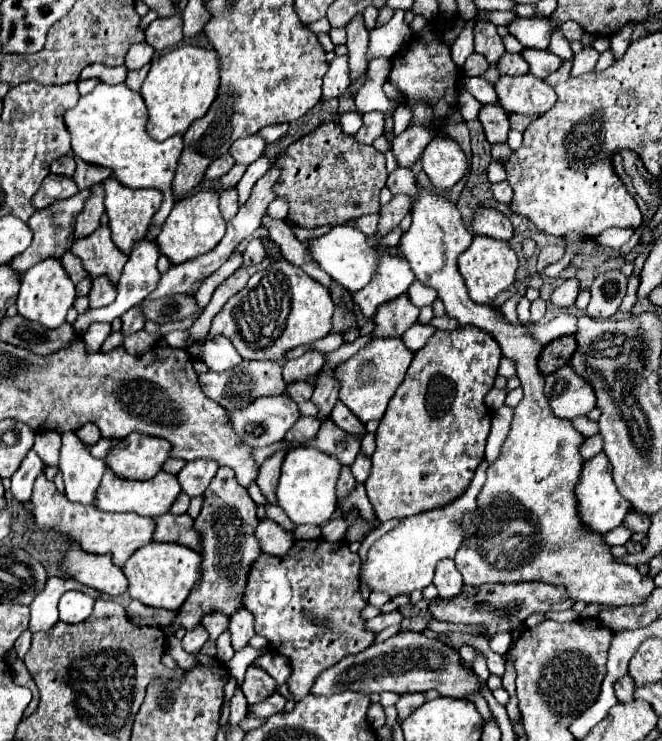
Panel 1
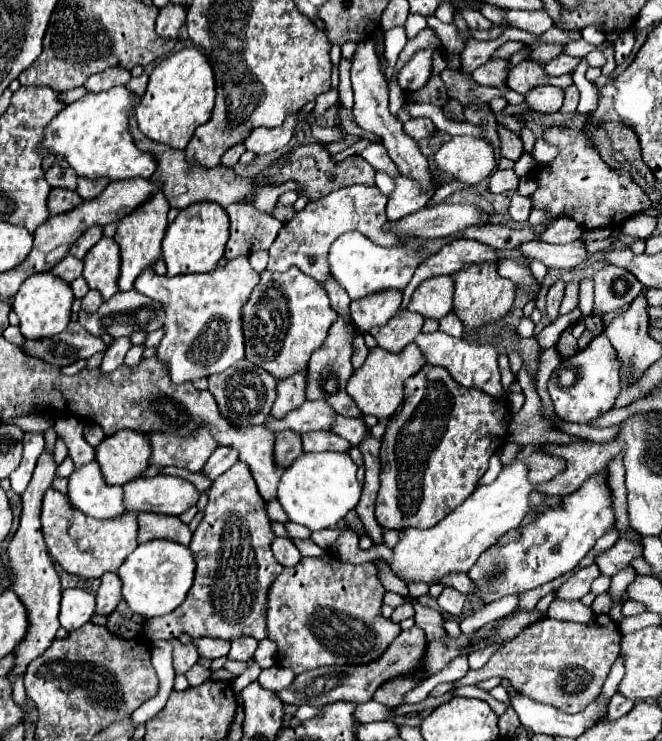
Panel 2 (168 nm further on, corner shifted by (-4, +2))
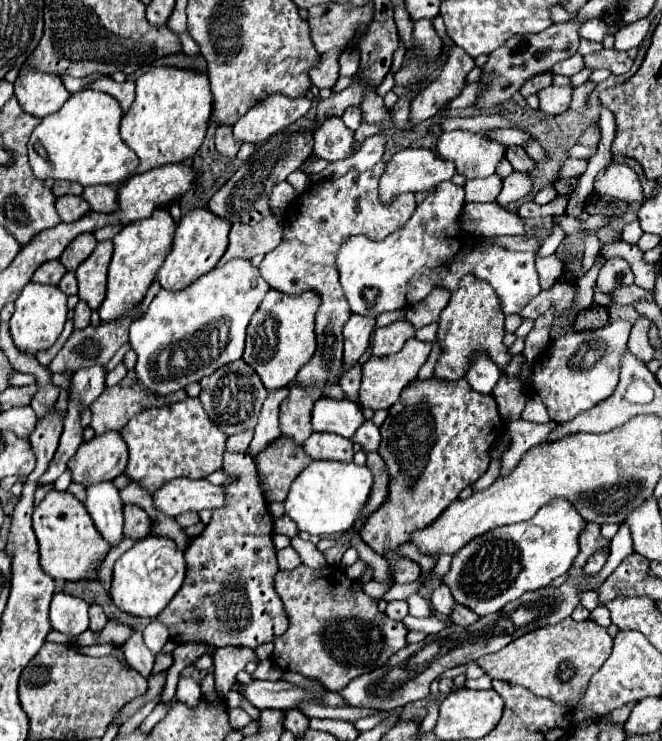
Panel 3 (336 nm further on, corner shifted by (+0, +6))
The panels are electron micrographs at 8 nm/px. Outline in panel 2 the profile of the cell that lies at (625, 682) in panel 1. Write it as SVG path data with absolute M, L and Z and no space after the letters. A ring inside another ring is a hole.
M614 694L612 700L610 700L610 706L608 706L606 720L608 720L608 722L614 722L614 720L622 718L624 714L628 714L632 708L634 708L634 702L632 702L632 700L620 698L620 694Z

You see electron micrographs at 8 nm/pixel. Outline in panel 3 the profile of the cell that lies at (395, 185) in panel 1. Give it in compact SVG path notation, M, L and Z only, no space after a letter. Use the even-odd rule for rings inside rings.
M328 116L318 124L314 132L314 150L318 158L324 158L328 162L348 158L356 152L354 132L346 128L340 116Z

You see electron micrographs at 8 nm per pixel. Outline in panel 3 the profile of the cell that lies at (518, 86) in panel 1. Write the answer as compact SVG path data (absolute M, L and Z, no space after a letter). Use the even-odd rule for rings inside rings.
M548 86L546 90L540 92L540 110L546 112L548 116L556 116L568 110L570 100L572 100L572 88L558 88L558 86Z

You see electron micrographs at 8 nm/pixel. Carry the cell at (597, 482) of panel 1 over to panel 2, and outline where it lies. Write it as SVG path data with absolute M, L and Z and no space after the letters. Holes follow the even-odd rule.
M590 478L578 492L560 498L558 506L544 510L534 522L520 528L520 538L504 546L490 546L468 570L468 578L478 588L478 600L490 604L508 594L522 594L554 578L572 572L596 540L614 528L612 490L606 478Z

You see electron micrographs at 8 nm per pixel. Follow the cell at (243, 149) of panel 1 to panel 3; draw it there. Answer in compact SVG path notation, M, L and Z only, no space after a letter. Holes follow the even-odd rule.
M282 94L270 96L262 104L256 104L234 124L234 138L240 142L262 144L276 132L286 130L308 110L308 98L286 98Z

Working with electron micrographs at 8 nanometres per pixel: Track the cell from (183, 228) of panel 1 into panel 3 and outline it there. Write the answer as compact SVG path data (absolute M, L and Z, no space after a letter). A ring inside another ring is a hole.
M194 208L186 216L182 216L182 220L176 224L172 250L158 270L158 282L162 284L162 288L180 290L192 284L202 274L210 272L226 252L228 232L230 224L224 222L224 218L216 218L216 214L212 214L208 208Z

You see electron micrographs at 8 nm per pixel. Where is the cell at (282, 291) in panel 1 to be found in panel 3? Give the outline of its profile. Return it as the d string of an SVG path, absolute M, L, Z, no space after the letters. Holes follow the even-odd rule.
M270 288L264 296L264 302L258 306L252 322L246 330L246 348L244 362L252 366L262 378L268 390L288 386L298 370L312 358L316 350L316 332L314 316L320 308L320 294L316 290L306 290L304 294L280 294L280 290Z

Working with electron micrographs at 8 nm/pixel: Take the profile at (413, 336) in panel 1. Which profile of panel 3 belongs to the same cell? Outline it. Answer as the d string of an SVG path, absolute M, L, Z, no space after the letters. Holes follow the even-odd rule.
M478 352L470 360L470 366L468 366L466 374L464 374L468 384L480 394L490 394L494 384L498 382L498 376L500 376L500 368L484 352Z

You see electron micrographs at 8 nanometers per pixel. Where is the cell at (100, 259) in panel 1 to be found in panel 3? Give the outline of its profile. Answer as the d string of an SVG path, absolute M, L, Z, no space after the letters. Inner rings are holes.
M112 240L98 242L96 250L76 268L78 296L88 302L92 310L98 310L106 296L106 274L112 258Z

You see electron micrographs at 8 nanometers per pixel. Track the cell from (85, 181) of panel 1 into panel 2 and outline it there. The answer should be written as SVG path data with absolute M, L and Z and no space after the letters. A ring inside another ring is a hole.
M80 178L78 180L78 188L76 192L80 194L82 200L94 200L102 194L102 190L108 186L108 182L88 182L88 178Z

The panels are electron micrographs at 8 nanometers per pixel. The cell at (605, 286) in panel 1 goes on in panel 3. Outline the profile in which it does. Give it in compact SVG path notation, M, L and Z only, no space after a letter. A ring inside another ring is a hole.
M608 258L600 268L596 280L596 286L604 294L610 294L612 290L616 290L616 286L630 286L630 284L634 284L634 274L630 264L622 258Z

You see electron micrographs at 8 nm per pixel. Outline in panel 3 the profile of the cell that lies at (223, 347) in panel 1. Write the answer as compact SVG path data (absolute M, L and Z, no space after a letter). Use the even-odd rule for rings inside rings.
M244 258L216 266L184 290L162 288L148 312L130 324L130 344L138 354L138 380L150 392L166 396L242 358L246 326L268 288L258 268Z

